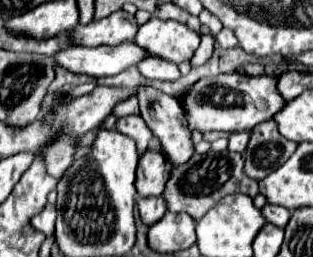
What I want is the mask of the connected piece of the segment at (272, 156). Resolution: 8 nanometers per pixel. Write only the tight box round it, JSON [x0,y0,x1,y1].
[245,119,297,181]

